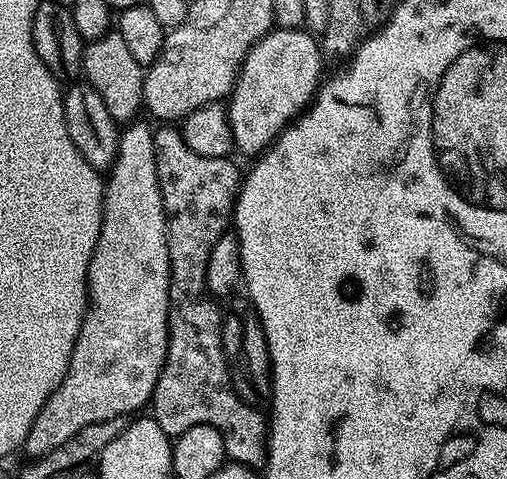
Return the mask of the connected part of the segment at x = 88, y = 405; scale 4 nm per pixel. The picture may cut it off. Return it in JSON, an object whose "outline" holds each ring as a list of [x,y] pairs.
{"outline":[[[132,123],[120,129],[120,142],[118,143],[116,158],[112,168],[107,170],[106,180],[104,181],[102,227],[88,268],[88,309],[84,313],[84,322],[78,331],[78,339],[74,343],[74,351],[70,355],[66,375],[62,379],[60,386],[52,392],[50,399],[46,399],[42,411],[38,411],[38,419],[34,419],[34,423],[24,440],[23,452],[28,452],[27,456],[32,459],[46,456],[50,451],[54,451],[54,447],[62,447],[62,443],[66,443],[66,439],[70,439],[70,435],[78,435],[78,431],[82,431],[82,427],[90,427],[90,423],[102,423],[106,419],[139,414],[143,410],[140,408],[143,405],[145,408],[151,402],[152,392],[158,383],[160,373],[164,369],[164,360],[168,354],[168,292],[170,291],[168,214],[164,212],[164,200],[162,199],[162,191],[156,174],[156,156],[154,155],[154,143],[152,142],[153,130],[151,128],[147,129],[146,126],[140,124]]]}

